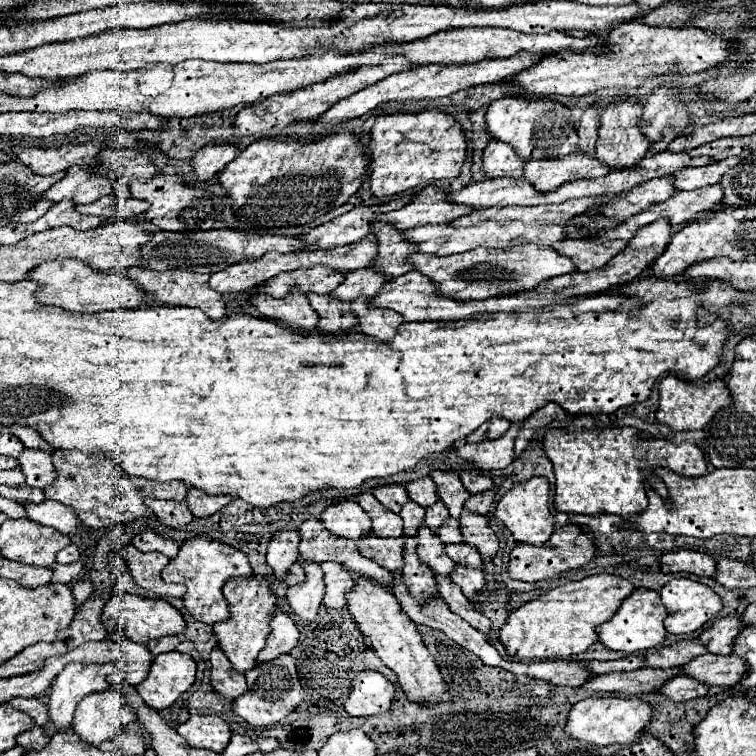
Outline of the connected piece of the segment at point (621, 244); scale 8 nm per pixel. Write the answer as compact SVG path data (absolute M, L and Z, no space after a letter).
M579 239L559 241L553 249L565 257L569 257L577 271L591 271L607 265L611 257L619 255L627 247L627 241L597 241Z

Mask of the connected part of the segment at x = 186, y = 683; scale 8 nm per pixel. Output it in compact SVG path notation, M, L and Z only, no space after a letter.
M179 651L161 653L153 659L143 685L137 685L139 697L153 709L167 709L181 693L189 691L195 683L195 661Z

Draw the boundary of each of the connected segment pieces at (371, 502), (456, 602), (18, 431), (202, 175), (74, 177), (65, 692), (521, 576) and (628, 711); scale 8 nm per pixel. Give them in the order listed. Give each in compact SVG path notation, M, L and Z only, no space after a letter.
M369 491L359 495L357 503L371 517L371 521L373 521L371 531L375 531L377 537L401 537L403 535L403 521L401 521L401 517L395 515L393 511L385 509Z
M437 577L437 583L439 583L439 593L445 599L445 603L449 605L449 609L453 613L457 613L461 619L465 619L471 627L479 629L485 637L489 637L491 621L473 607L473 603L463 595L463 591L453 581L449 581L449 579L445 581L443 577Z
M11 425L7 429L11 433L15 433L15 437L19 437L23 441L23 445L29 449L39 449L39 451L47 451L47 453L55 451L55 449L51 449L51 445L47 445L47 441L43 441L43 437L39 437L39 433L35 433L35 429L27 429L23 425Z
M207 145L203 147L193 159L191 159L191 167L193 167L193 183L211 179L213 175L217 175L219 171L223 171L227 167L227 163L231 163L231 159L237 157L235 147L233 145Z
M71 167L65 173L65 177L59 179L59 183L51 185L51 189L43 193L43 197L47 197L47 201L51 203L71 199L77 205L91 205L97 199L101 199L103 195L109 195L111 189L113 189L111 183L105 177L93 175L91 169Z
M113 663L103 665L67 665L53 681L49 695L49 721L43 725L47 735L67 733L73 723L77 703L97 691L107 689L107 677L115 673Z
M565 525L557 531L553 531L553 535L549 537L549 541L541 547L533 547L527 543L517 543L517 547L511 551L511 561L509 561L509 575L511 579L519 579L519 581L545 581L551 579L563 571L569 569L577 569L585 563L589 563L595 555L595 547L593 541L589 539L587 533L583 533L577 525Z
M587 697L579 703L575 703L569 711L565 733L571 739L581 739L597 747L607 747L613 743L629 745L635 743L637 735L643 731L643 727L651 721L651 707L649 703L635 699L635 697Z

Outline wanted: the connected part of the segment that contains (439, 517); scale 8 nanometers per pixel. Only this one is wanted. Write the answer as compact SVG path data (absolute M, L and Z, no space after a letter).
M437 501L435 505L431 505L431 507L427 509L427 513L425 513L425 523L429 525L429 529L431 529L433 533L437 533L439 525L441 525L443 521L447 521L447 517L449 517L447 507L445 507L441 501Z

